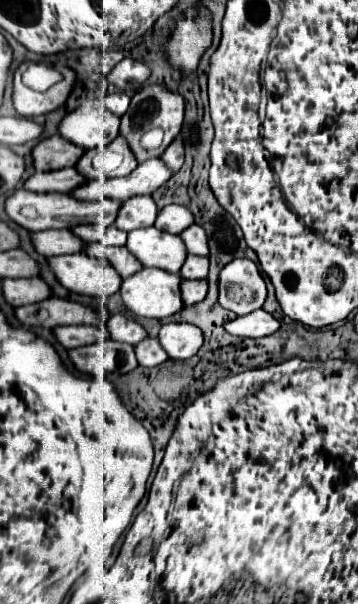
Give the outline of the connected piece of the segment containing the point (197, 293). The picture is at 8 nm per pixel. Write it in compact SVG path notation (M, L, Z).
M181 281L181 293L183 293L183 303L185 305L195 305L207 297L209 285L207 281Z

